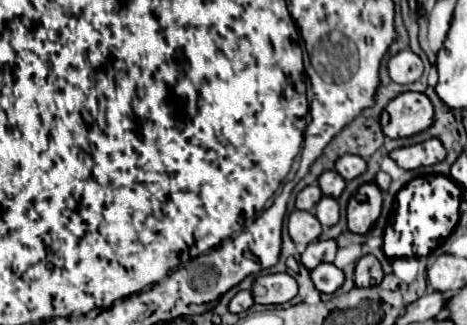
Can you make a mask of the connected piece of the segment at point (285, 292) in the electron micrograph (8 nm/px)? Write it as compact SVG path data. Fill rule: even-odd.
M270 273L256 277L256 283L264 289L262 295L254 297L262 305L278 305L290 301L298 293L298 283L288 273Z

